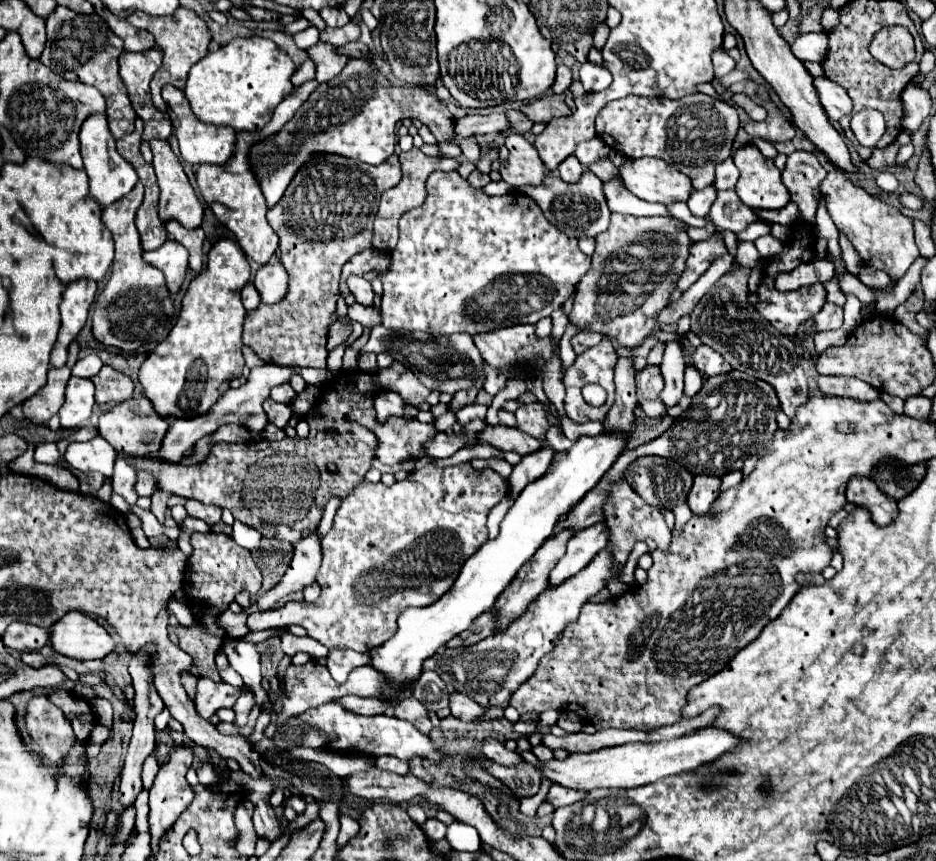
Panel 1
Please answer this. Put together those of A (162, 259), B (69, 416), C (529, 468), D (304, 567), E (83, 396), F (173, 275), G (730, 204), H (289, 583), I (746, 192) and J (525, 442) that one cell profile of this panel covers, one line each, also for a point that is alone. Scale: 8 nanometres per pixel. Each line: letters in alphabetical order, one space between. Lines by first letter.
A F
B E
C
D H
G
I
J

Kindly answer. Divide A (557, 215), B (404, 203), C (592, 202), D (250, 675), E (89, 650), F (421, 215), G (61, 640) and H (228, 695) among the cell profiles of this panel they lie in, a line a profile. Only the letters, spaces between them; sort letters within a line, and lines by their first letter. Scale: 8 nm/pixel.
A C
B
D
E G
F
H

